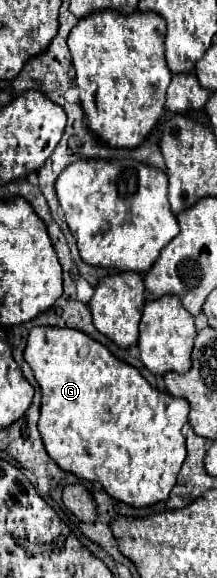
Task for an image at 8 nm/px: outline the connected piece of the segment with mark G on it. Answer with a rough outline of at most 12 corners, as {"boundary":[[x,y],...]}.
{"boundary":[[77,330],[23,358],[61,470],[169,498],[189,404]]}

